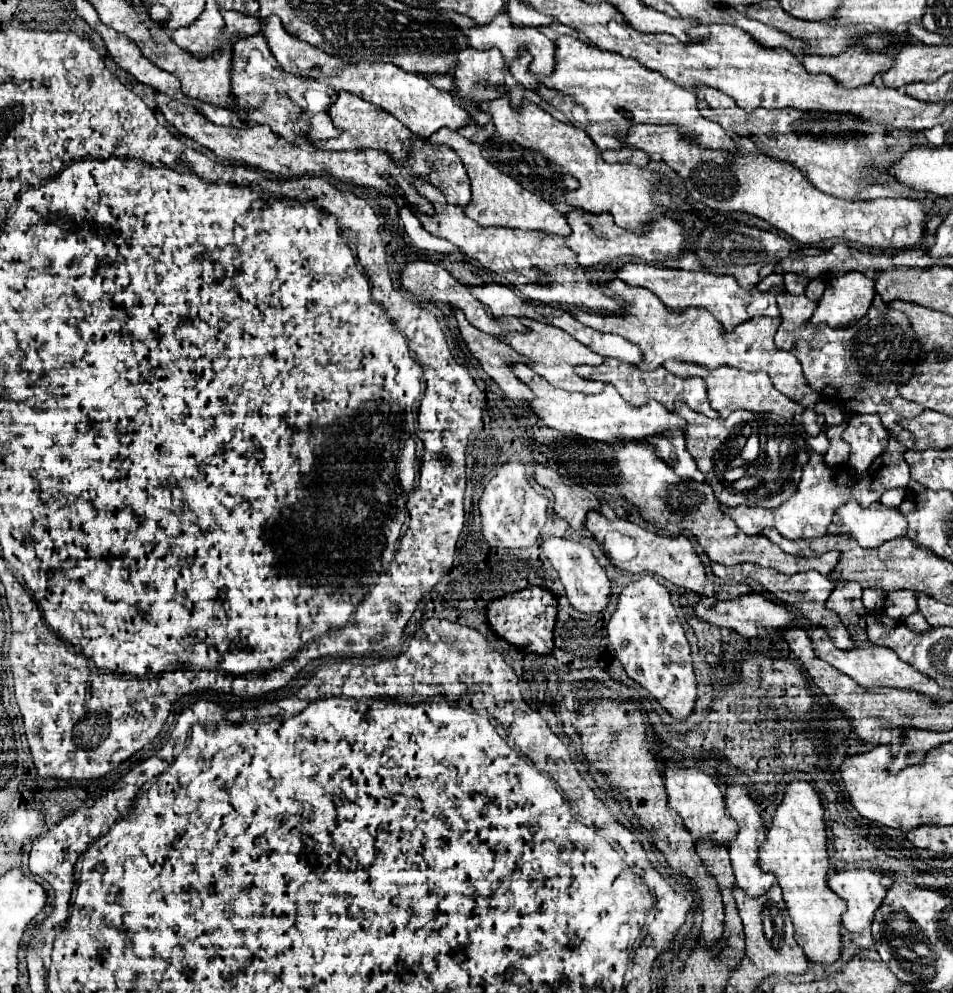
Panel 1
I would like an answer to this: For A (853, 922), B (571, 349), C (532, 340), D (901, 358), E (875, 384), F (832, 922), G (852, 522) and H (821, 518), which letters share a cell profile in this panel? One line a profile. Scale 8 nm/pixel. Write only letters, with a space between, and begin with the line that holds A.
A
B C
D E
F
G
H

